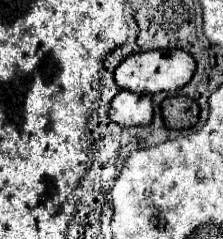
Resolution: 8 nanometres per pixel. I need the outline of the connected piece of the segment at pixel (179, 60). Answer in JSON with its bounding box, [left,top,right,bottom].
[116,50,196,94]

